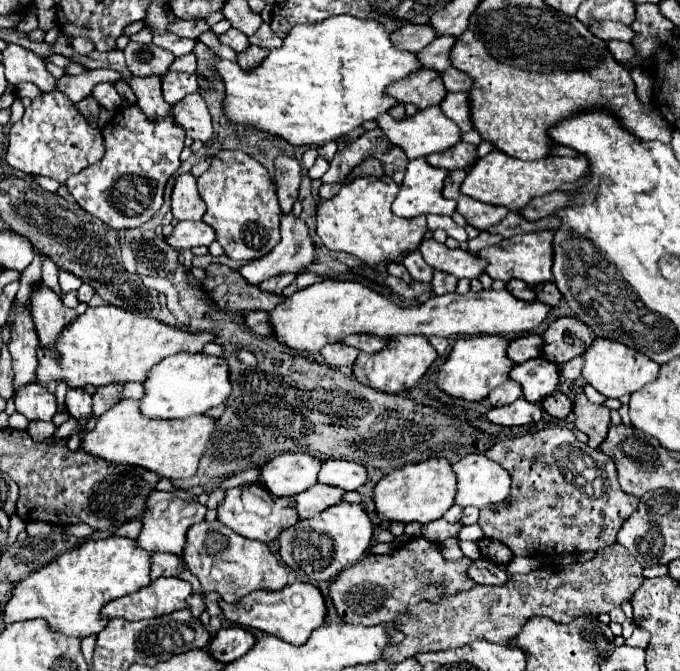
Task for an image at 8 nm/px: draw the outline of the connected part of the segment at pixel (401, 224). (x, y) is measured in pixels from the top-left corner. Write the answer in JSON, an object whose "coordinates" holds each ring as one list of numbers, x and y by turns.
{"coordinates":[[358,178,342,186,342,190,330,198,322,200,318,206,318,236,328,250,342,250,358,256,364,264,376,266,384,260,396,260,410,252,416,252,428,230,426,216,418,218,398,218,392,212,392,202,396,198,396,184,388,178]]}

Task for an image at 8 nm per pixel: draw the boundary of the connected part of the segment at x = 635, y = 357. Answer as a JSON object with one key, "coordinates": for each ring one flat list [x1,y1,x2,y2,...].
{"coordinates":[[596,338,594,344,584,352,584,358,586,358,586,364,582,370,584,380,608,398,622,398,624,394,638,392,646,384,654,382,660,372,660,366,654,360,646,358,644,354,640,354,624,344,618,344,614,340,606,340,606,338]]}

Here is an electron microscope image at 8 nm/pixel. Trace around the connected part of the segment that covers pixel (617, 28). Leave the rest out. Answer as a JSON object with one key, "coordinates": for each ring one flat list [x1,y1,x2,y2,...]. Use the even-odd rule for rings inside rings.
{"coordinates":[[606,22,606,24,592,24,590,28,594,34,598,34,602,40,622,40,622,42,632,42,636,36,634,30,626,24,618,22]]}

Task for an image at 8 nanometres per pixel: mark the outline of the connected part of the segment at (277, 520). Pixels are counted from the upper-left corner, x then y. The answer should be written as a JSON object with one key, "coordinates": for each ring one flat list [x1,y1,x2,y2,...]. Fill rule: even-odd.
{"coordinates":[[248,484,248,486,236,486,236,488,226,492,224,502,218,506,218,520,222,524,226,524,228,528,232,528,236,534,242,534,246,538,254,538,254,540,260,540,260,542,268,544,268,542,276,540,284,528,290,528,290,526,298,524,300,516,298,516,294,498,290,498,290,496,278,498,278,496,266,492,266,488,262,484],[252,496,258,498,266,506,266,510,268,510,266,514,256,514,252,510,252,500,254,500]]}

